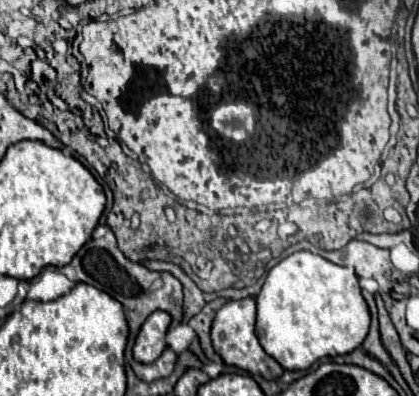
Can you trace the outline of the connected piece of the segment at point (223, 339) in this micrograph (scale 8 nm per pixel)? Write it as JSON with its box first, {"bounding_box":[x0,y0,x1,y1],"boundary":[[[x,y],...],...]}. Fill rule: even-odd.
{"bounding_box":[212,296,282,380],"boundary":[[[248,296],[242,300],[228,300],[218,310],[212,322],[212,344],[226,364],[238,366],[250,374],[260,374],[266,380],[274,380],[282,374],[282,366],[262,350],[258,336],[254,332],[254,320],[256,320],[256,300],[254,298]]]}

